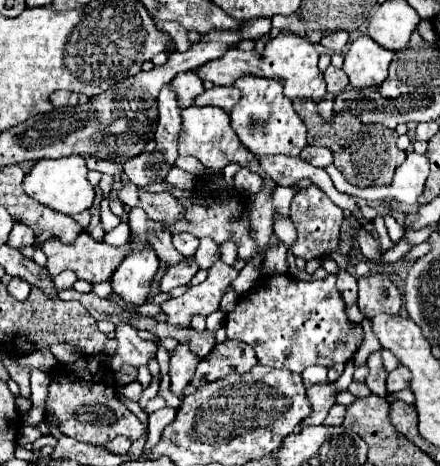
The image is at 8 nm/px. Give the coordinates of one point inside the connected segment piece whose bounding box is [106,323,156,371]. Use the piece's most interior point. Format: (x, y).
(132, 350)

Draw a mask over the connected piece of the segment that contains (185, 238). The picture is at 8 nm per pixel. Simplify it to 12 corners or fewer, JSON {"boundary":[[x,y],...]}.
{"boundary":[[190,233],[174,235],[174,247],[192,259],[198,239]]}

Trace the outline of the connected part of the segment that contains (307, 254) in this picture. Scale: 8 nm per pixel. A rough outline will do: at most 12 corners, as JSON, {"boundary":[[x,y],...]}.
{"boundary":[[322,189],[298,191],[290,219],[294,257],[338,251],[344,215]]}

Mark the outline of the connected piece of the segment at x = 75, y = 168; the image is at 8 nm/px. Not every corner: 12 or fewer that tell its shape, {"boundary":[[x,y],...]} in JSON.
{"boundary":[[82,157],[38,161],[22,189],[64,215],[92,207]]}

